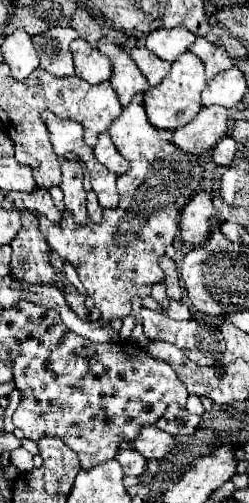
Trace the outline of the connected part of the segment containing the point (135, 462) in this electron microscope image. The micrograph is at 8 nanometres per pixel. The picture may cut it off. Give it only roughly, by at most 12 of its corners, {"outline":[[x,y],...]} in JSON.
{"outline":[[119,450],[115,458],[127,476],[141,476],[147,460],[135,450]]}

